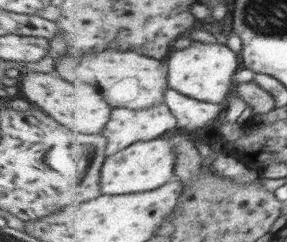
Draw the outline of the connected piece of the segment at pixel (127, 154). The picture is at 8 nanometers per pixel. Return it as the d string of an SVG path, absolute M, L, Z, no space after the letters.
M161 137L130 145L128 148L105 158L101 170L101 194L132 194L159 189L170 180L177 179L175 160L176 153L168 138Z

